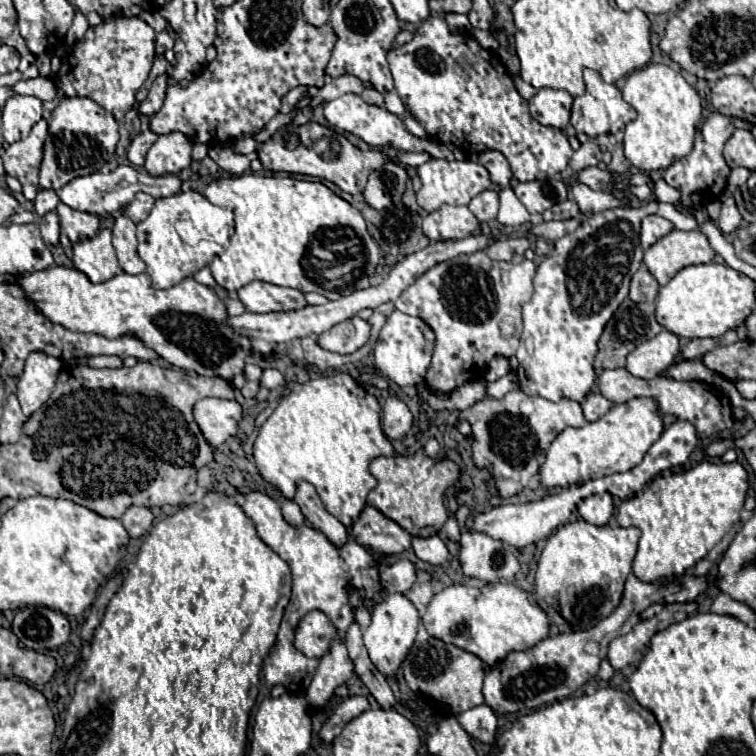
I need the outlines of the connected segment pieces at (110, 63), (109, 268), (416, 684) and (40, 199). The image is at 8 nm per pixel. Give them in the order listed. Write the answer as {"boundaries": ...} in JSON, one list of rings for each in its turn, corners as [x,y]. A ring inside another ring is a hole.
{"boundaries":[[[[115,14],[103,20],[99,26],[91,26],[81,40],[75,42],[73,50],[65,56],[53,82],[58,97],[87,96],[113,112],[115,120],[123,120],[125,114],[135,108],[135,92],[143,86],[151,72],[155,58],[155,30],[137,16]]],[[[99,230],[97,236],[73,246],[73,264],[93,284],[107,282],[121,272],[111,244],[111,230]]],[[[429,638],[425,642],[415,642],[413,648],[409,650],[407,658],[403,660],[401,668],[403,668],[407,686],[415,694],[433,698],[433,700],[449,706],[449,710],[453,714],[461,714],[469,708],[483,704],[481,686],[483,686],[487,664],[483,660],[479,660],[475,654],[469,654],[453,644],[445,644],[437,638]]],[[[39,190],[37,198],[35,198],[35,212],[39,216],[45,216],[47,212],[55,210],[57,204],[59,204],[59,198],[57,198],[55,190]]]]}

